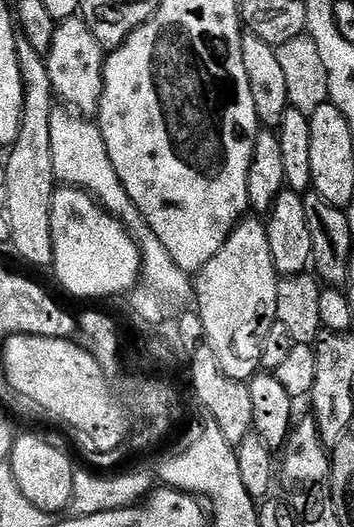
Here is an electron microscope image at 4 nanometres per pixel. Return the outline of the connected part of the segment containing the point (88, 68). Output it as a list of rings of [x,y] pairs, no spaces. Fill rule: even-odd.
[[[80,17],[62,19],[58,22],[55,35],[51,41],[51,49],[45,56],[47,73],[51,81],[51,89],[58,100],[61,99],[66,108],[85,117],[97,114],[97,106],[103,93],[103,73],[105,72],[106,48],[91,33],[91,29]]]

